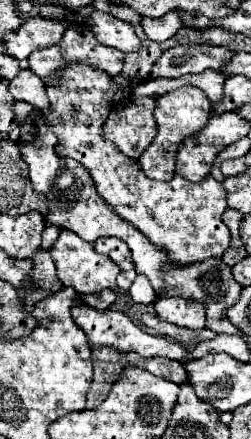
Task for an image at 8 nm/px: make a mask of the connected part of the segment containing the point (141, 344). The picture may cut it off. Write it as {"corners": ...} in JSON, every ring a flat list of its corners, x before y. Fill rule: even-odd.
{"corners":[[75,301,73,303,73,319,85,331,85,335,89,337,91,347,111,345,111,347,115,347,119,351,135,351,141,357,157,357,159,355,159,357,169,357,169,359,177,359,177,361,181,361,185,357,185,353,187,353,187,349,183,345,179,345,179,343,173,343,173,341,167,341,163,337,145,333,135,323,131,323,131,319,121,311,113,311,113,309,97,311,97,309,91,309,85,303]]}

